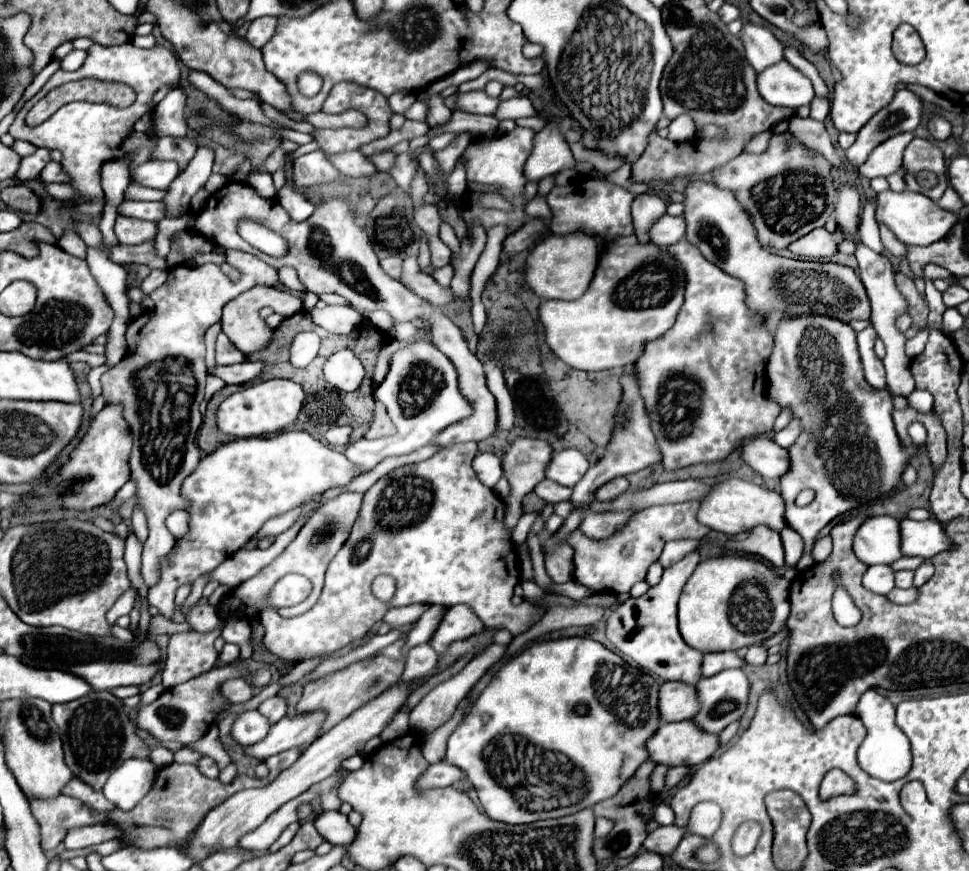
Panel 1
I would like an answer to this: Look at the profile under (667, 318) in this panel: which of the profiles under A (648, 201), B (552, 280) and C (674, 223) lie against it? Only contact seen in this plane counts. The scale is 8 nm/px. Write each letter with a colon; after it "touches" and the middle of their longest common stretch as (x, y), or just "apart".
A: touches (640, 240)
B: touches (584, 292)
C: touches (657, 244)

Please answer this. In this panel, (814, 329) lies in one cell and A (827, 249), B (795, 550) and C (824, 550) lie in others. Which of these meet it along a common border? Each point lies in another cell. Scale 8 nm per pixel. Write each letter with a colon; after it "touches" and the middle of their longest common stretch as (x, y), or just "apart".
A: apart
B: touches (801, 540)
C: touches (812, 552)

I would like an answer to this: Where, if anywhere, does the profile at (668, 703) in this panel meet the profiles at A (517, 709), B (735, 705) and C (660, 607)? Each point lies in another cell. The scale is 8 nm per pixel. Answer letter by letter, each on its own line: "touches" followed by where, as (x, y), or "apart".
A: touches (658, 702)
B: touches (700, 702)
C: touches (680, 680)

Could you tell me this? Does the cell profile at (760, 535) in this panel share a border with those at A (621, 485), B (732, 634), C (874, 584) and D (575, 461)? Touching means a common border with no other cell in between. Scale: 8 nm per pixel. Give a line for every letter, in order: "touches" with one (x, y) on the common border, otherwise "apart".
A: apart
B: touches (758, 559)
C: apart
D: apart

